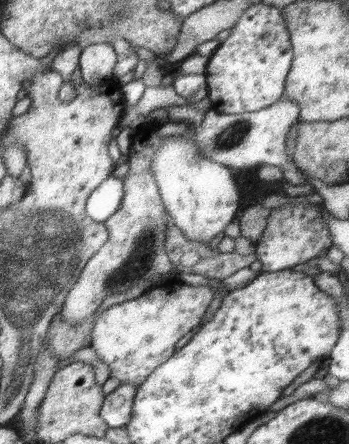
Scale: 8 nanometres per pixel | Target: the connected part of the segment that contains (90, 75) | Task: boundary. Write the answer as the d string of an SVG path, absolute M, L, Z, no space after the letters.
M94 43L84 49L80 67L84 71L84 79L92 85L106 83L114 79L114 67L120 61L120 55L112 43Z

